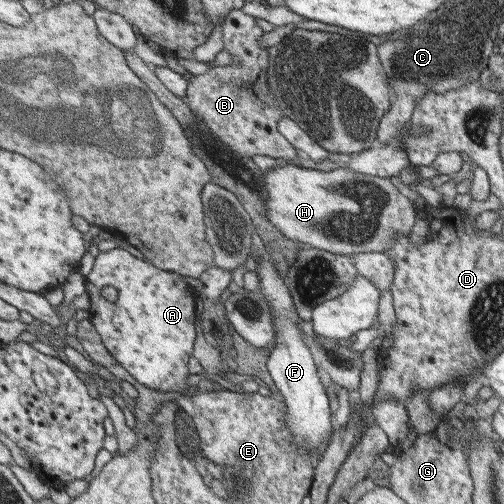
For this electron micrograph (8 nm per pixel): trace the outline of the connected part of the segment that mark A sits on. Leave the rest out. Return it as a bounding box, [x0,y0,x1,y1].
[84,247,195,391]

